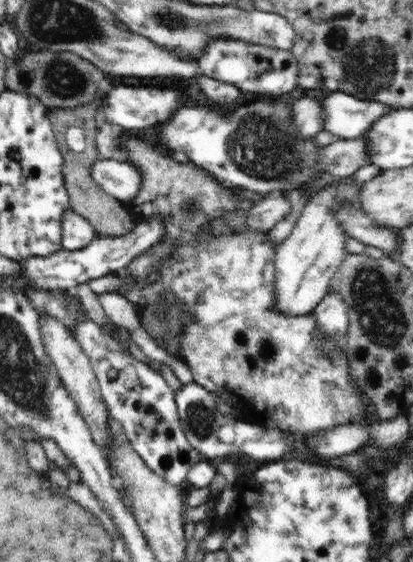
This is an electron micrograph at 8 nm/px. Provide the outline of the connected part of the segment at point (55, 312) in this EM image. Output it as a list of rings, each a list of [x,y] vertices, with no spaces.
[[[27,286],[24,294],[38,311],[39,315],[48,315],[60,321],[69,332],[73,333],[77,321],[88,319],[81,298],[73,291],[37,289]]]

